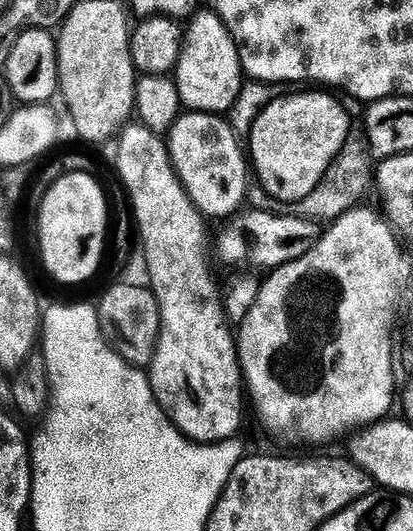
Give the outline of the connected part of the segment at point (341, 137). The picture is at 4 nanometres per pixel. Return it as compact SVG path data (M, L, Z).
M305 92L278 98L253 119L253 130L248 135L248 158L257 181L258 178L262 181L271 199L304 200L328 174L352 133L350 114L330 95L333 93L318 93L322 94Z

